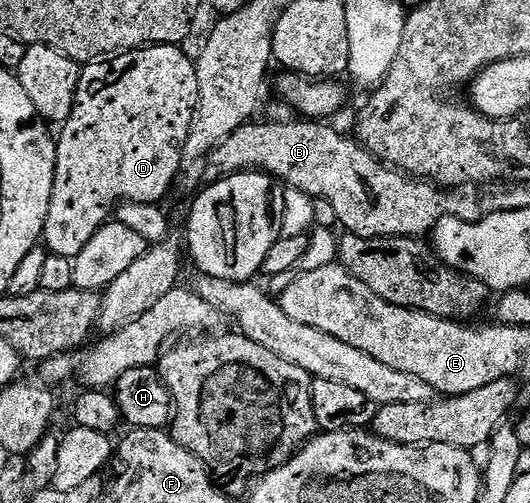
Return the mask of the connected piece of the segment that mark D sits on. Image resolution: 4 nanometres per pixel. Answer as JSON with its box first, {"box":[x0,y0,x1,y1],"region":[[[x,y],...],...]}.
{"box":[42,44,198,258],"region":[[[155,44],[153,48],[139,48],[133,52],[122,52],[118,56],[105,58],[99,62],[93,62],[80,73],[78,90],[76,91],[76,101],[74,110],[70,118],[59,129],[56,140],[56,165],[54,166],[54,186],[50,194],[50,210],[46,214],[44,223],[44,235],[42,237],[43,247],[54,254],[62,254],[62,258],[75,258],[90,242],[92,235],[101,226],[109,223],[117,204],[127,202],[130,204],[160,204],[163,196],[172,188],[172,183],[176,180],[176,175],[181,175],[182,154],[184,153],[184,143],[190,134],[190,122],[192,121],[192,111],[198,106],[198,74],[193,57],[184,53],[183,47],[175,44]]]}

